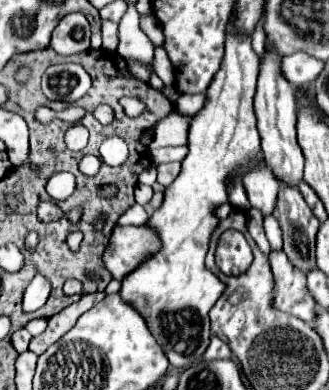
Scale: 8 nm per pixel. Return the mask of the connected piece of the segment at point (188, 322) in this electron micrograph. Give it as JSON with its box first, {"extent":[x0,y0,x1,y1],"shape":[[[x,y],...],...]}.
{"extent":[105,20,261,368],"shape":[[[232,20],[226,28],[226,54],[222,60],[222,68],[214,76],[214,82],[210,82],[206,90],[206,104],[204,108],[194,116],[190,124],[188,134],[188,156],[182,160],[182,172],[178,178],[166,188],[164,192],[164,204],[160,210],[154,212],[154,216],[148,220],[150,226],[160,234],[162,250],[148,258],[140,268],[136,268],[132,274],[128,274],[121,282],[113,279],[105,289],[107,295],[118,292],[120,296],[132,304],[142,318],[148,324],[148,330],[156,338],[156,342],[162,346],[166,358],[174,368],[190,368],[194,362],[202,360],[204,350],[210,344],[210,322],[208,312],[214,306],[214,302],[222,296],[222,282],[204,266],[204,256],[208,250],[210,234],[218,226],[218,218],[212,214],[212,208],[218,204],[228,202],[226,192],[226,178],[242,172],[246,168],[246,162],[261,151],[261,139],[257,129],[257,120],[254,113],[254,95],[256,92],[256,78],[258,78],[258,56],[254,54],[250,46],[250,38],[236,36],[236,30],[232,26]]]}

